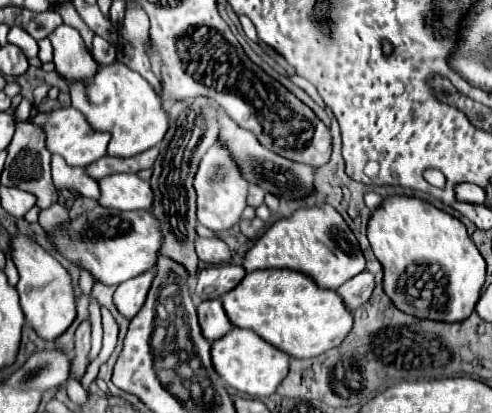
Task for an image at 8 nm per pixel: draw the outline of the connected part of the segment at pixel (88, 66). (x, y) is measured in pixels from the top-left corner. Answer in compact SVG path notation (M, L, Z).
M62 24L48 38L54 46L56 72L66 76L68 80L80 80L96 74L98 66L94 58L88 54L84 40L76 28Z

